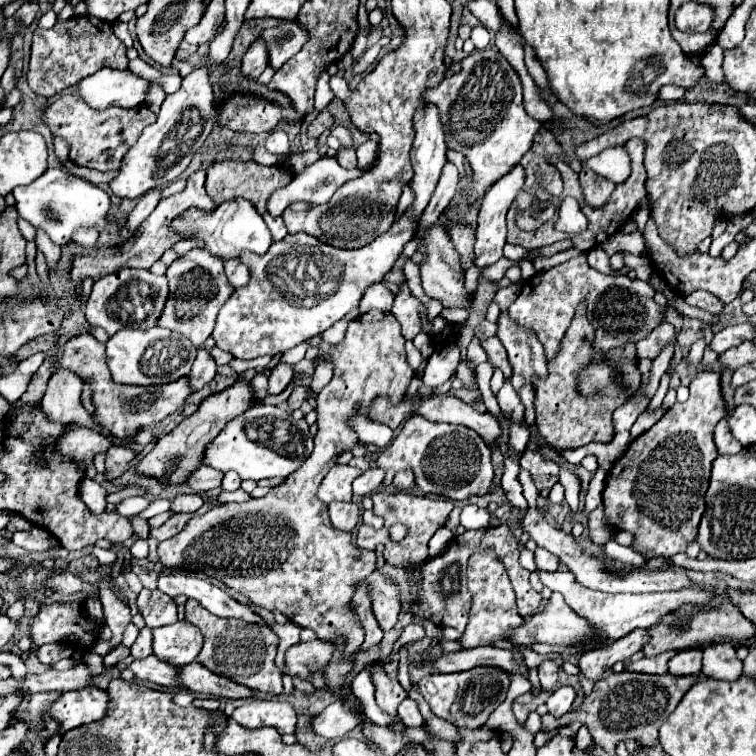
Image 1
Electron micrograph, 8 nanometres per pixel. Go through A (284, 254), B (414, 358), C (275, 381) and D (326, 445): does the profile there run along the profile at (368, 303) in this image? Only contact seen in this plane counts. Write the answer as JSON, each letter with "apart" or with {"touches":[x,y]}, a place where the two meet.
{"A":{"touches":[365,292]},"B":"apart","C":"apart","D":{"touches":[377,309]}}

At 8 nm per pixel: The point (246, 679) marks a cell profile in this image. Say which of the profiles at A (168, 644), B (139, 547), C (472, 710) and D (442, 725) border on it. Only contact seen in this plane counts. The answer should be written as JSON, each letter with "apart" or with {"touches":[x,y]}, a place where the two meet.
{"A":{"touches":[201,635]},"B":"apart","C":"apart","D":"apart"}

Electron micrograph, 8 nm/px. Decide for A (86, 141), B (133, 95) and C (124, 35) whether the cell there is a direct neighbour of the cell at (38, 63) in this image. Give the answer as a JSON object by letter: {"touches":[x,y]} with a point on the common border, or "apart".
{"A":{"touches":[58,95]},"B":{"touches":[100,69]},"C":{"touches":[117,37]}}

